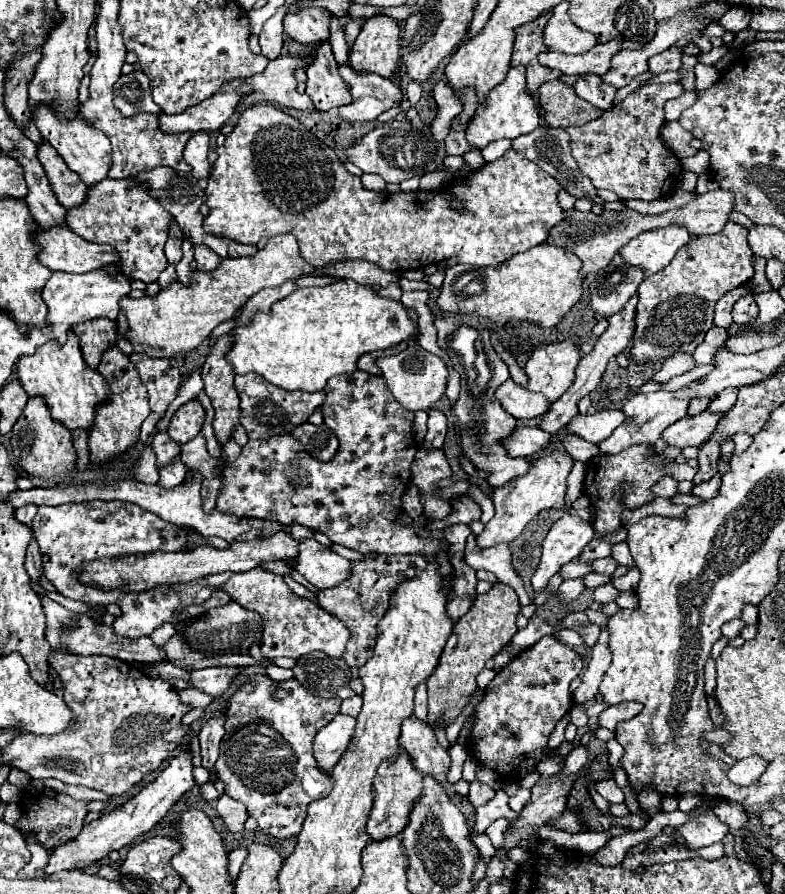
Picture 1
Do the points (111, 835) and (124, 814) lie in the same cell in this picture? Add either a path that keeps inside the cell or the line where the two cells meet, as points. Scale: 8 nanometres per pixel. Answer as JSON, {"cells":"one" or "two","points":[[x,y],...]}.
{"cells":"one","points":[[123,827]]}

